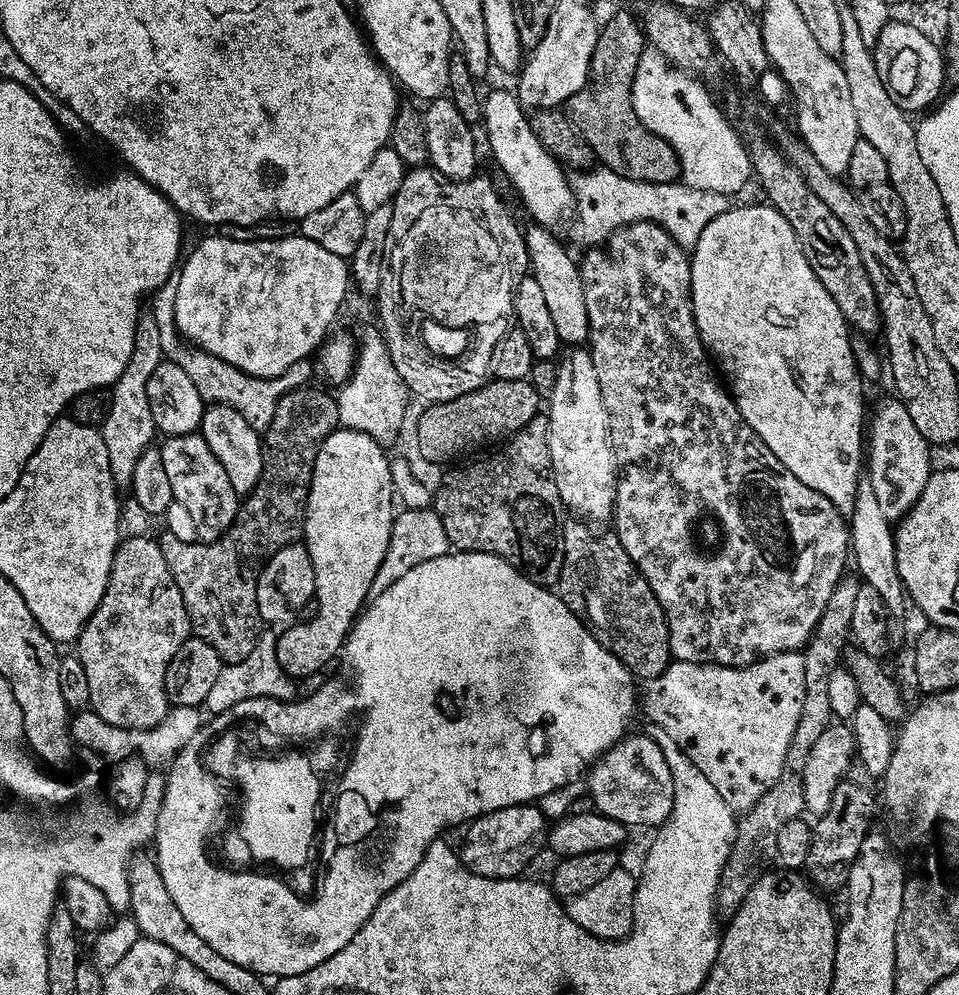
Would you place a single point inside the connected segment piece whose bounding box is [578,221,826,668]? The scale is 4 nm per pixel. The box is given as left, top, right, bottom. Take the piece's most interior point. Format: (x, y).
(682, 448)

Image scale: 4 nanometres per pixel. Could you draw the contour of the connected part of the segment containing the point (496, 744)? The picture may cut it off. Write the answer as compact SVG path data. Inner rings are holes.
M452 550L445 556L424 561L407 570L388 590L372 598L356 617L344 641L339 664L340 673L330 677L313 696L305 700L288 700L263 694L232 706L232 716L254 714L264 718L262 722L256 722L256 730L252 734L248 732L248 738L242 740L240 778L248 780L248 800L244 800L244 792L239 788L237 778L226 778L224 760L216 758L220 744L222 748L232 744L234 728L226 722L230 707L225 707L212 721L208 720L186 742L167 769L168 785L162 788L154 859L166 882L166 890L170 890L170 898L178 910L182 910L182 918L186 918L198 938L214 946L222 958L238 962L238 966L246 966L261 978L300 975L326 963L351 942L358 930L368 923L380 899L388 892L393 892L416 869L426 850L447 828L474 821L499 808L539 801L540 797L566 786L581 775L580 771L584 767L587 769L597 757L625 735L628 715L632 712L634 677L631 672L615 654L600 645L589 625L577 613L569 610L555 591L529 580L515 566L492 552ZM268 726L282 734L278 734L274 740L268 738ZM239 812L244 812L242 835L248 848L246 862L230 860L222 847L226 846L226 838L230 838L237 827L236 815Z

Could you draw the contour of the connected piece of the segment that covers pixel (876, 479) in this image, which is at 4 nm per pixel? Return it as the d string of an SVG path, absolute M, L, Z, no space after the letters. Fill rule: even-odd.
M898 398L891 399L882 403L868 422L866 476L881 513L894 524L901 521L916 504L931 476L932 466L928 441L922 438L904 404Z

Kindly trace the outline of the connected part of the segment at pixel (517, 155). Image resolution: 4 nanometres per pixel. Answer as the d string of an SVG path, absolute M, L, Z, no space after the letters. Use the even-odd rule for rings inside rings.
M496 88L482 102L482 125L497 166L520 196L527 212L541 227L552 228L558 213L573 211L575 200L571 183L561 164L545 150L530 128L527 113L510 89Z

